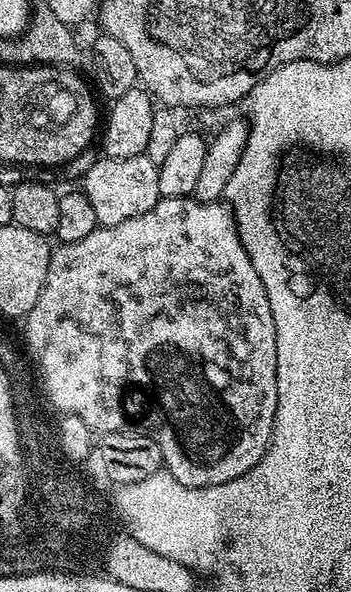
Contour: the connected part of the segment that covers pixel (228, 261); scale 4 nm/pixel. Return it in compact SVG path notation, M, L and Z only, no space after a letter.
M164 196L149 210L145 210L143 214L137 214L125 222L117 222L117 226L109 226L108 228L100 226L93 230L93 234L85 234L85 238L81 238L79 242L59 244L52 251L45 286L41 290L41 298L37 298L33 310L27 313L25 323L27 323L28 348L26 348L26 351L41 377L42 391L43 388L47 391L47 400L56 408L57 413L64 416L76 415L77 418L81 418L81 421L85 422L87 427L91 428L92 433L96 434L129 432L132 430L143 432L149 438L153 438L153 442L157 442L157 446L161 446L163 468L170 476L177 478L177 482L181 482L181 486L204 488L205 486L217 486L221 482L233 482L233 478L241 478L241 474L253 470L253 466L257 466L257 462L261 462L265 450L271 444L271 435L273 434L275 415L277 414L277 402L279 401L277 398L277 334L273 326L273 310L269 310L269 298L265 294L265 286L261 282L257 270L253 270L253 262L239 237L239 227L235 224L235 213L231 211L226 203L219 200L197 200L191 196L182 196L181 198Z

